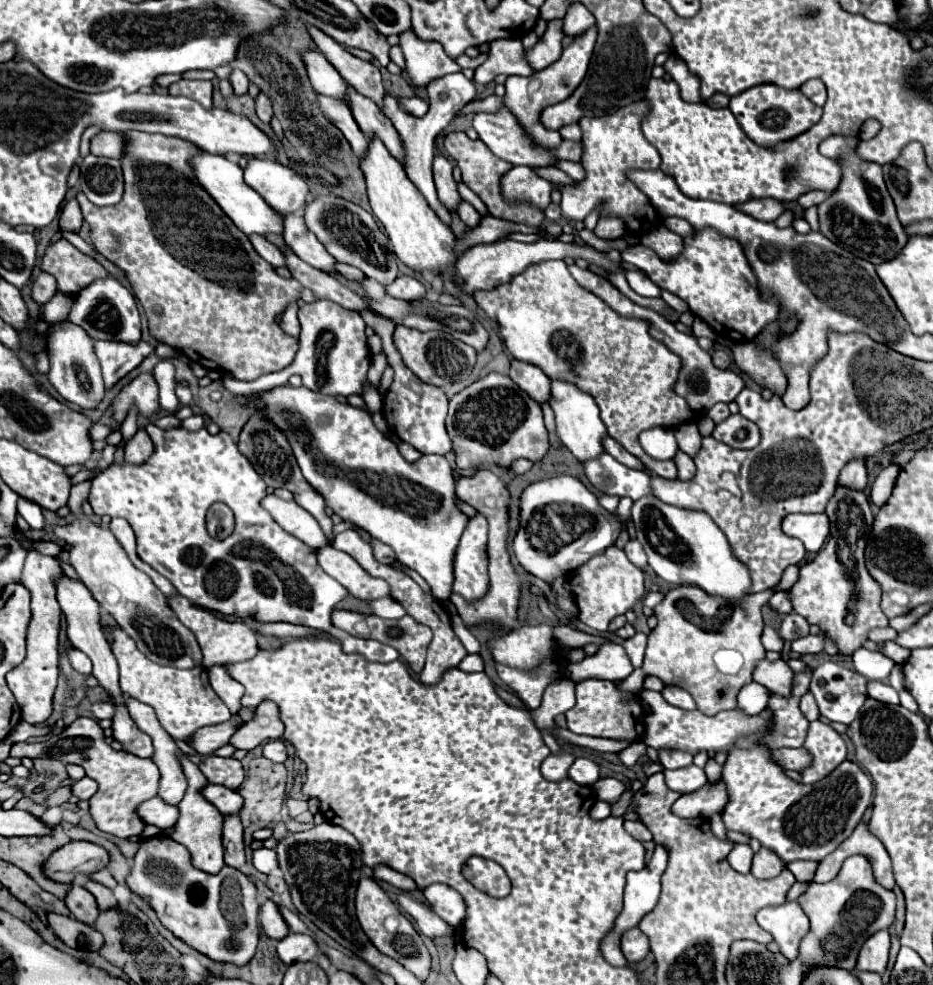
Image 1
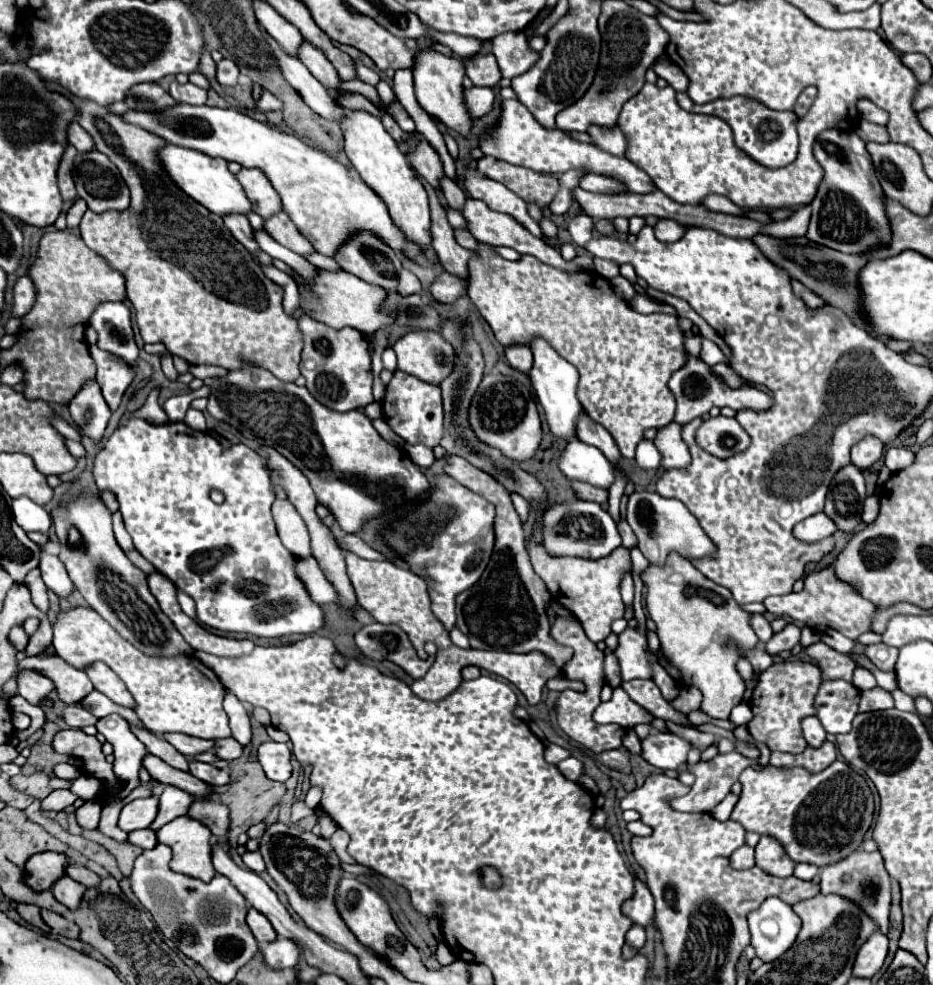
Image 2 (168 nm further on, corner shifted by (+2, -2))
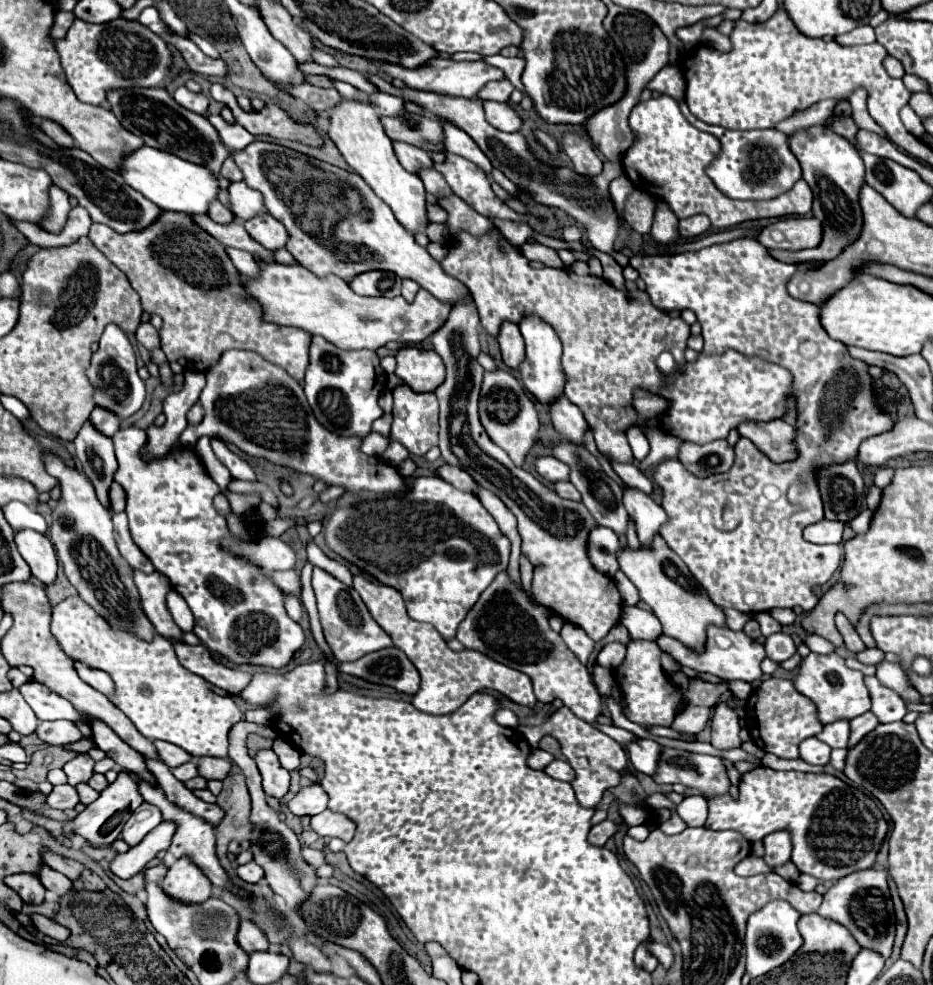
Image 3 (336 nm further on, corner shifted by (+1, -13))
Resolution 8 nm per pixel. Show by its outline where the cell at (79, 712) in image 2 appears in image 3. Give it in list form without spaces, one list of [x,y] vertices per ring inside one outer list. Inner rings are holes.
[[[52,720],[52,722],[40,722],[36,728],[36,734],[42,742],[50,746],[64,746],[70,742],[78,742],[82,738],[80,730],[70,720]]]

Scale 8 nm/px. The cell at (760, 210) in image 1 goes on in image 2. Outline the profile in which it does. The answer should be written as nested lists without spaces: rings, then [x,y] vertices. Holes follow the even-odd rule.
[[[709,195],[703,205],[709,209],[709,211],[717,211],[717,213],[729,213],[729,215],[743,215],[743,209],[733,205],[727,197],[719,197],[719,195]]]

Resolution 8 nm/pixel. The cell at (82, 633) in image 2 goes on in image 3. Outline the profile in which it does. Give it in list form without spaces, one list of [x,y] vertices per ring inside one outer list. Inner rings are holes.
[[[68,596],[54,606],[52,634],[56,634],[72,660],[80,660],[112,676],[116,692],[110,696],[110,702],[132,720],[142,736],[172,742],[196,758],[228,756],[228,734],[242,720],[242,712],[230,694],[186,670],[178,662],[170,640],[154,634],[152,642],[144,642],[126,630],[112,630],[106,618],[96,614],[80,596]]]

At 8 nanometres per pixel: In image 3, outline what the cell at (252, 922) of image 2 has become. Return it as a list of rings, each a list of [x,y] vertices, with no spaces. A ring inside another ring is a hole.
[[[242,920],[238,934],[236,934],[236,942],[244,952],[256,952],[256,950],[268,950],[268,940],[264,936],[264,932],[250,920]]]

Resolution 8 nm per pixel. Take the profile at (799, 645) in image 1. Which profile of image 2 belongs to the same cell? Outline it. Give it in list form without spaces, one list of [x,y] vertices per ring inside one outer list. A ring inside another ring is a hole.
[[[821,641],[815,643],[815,645],[805,647],[805,651],[807,651],[809,657],[813,657],[817,661],[817,665],[823,671],[823,677],[827,677],[827,679],[837,679],[839,677],[839,679],[851,681],[853,669],[857,665],[849,655],[837,653],[837,651],[831,649],[829,645],[821,643]]]

